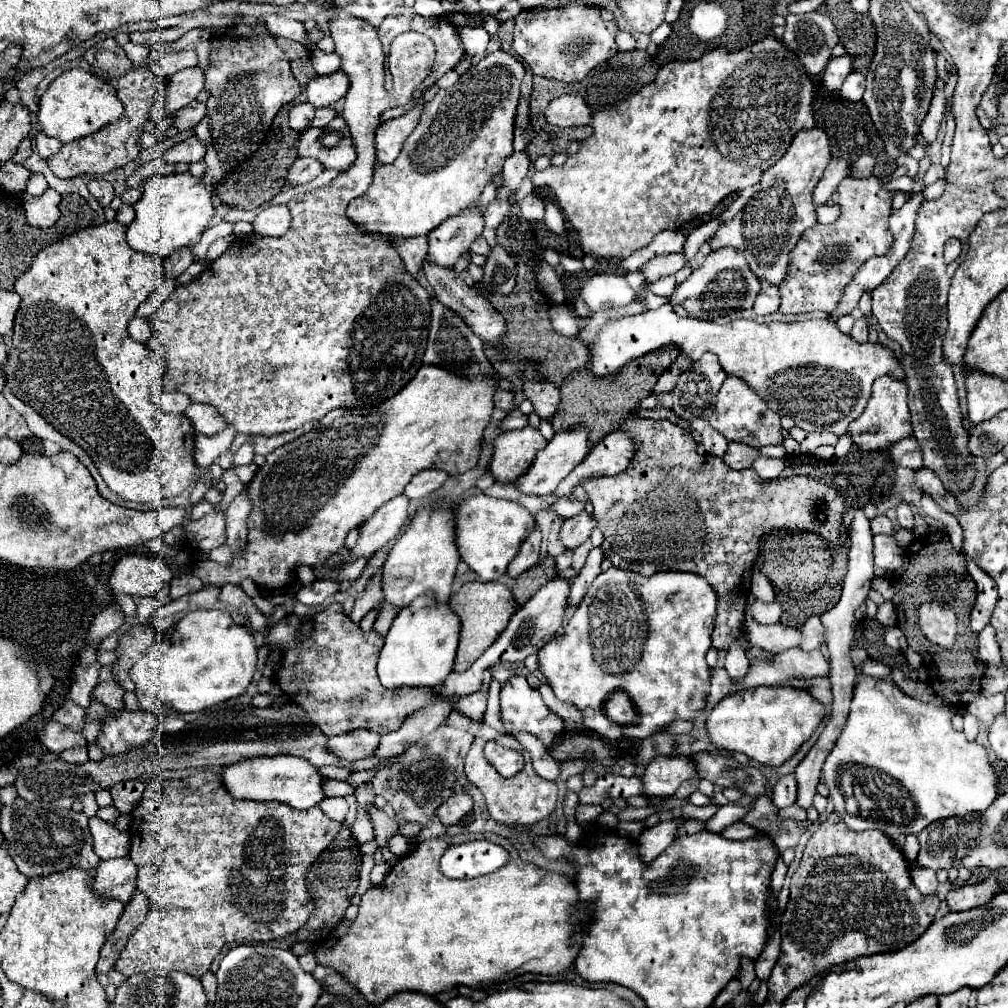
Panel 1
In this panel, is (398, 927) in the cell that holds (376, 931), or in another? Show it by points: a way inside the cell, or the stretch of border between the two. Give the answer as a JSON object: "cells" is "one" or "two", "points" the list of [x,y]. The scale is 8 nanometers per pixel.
{"cells":"one","points":[[387,928]]}

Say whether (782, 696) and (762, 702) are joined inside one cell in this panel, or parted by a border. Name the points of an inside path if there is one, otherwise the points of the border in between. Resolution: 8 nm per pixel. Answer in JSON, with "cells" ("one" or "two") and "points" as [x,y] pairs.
{"cells":"one","points":[[766,709]]}

